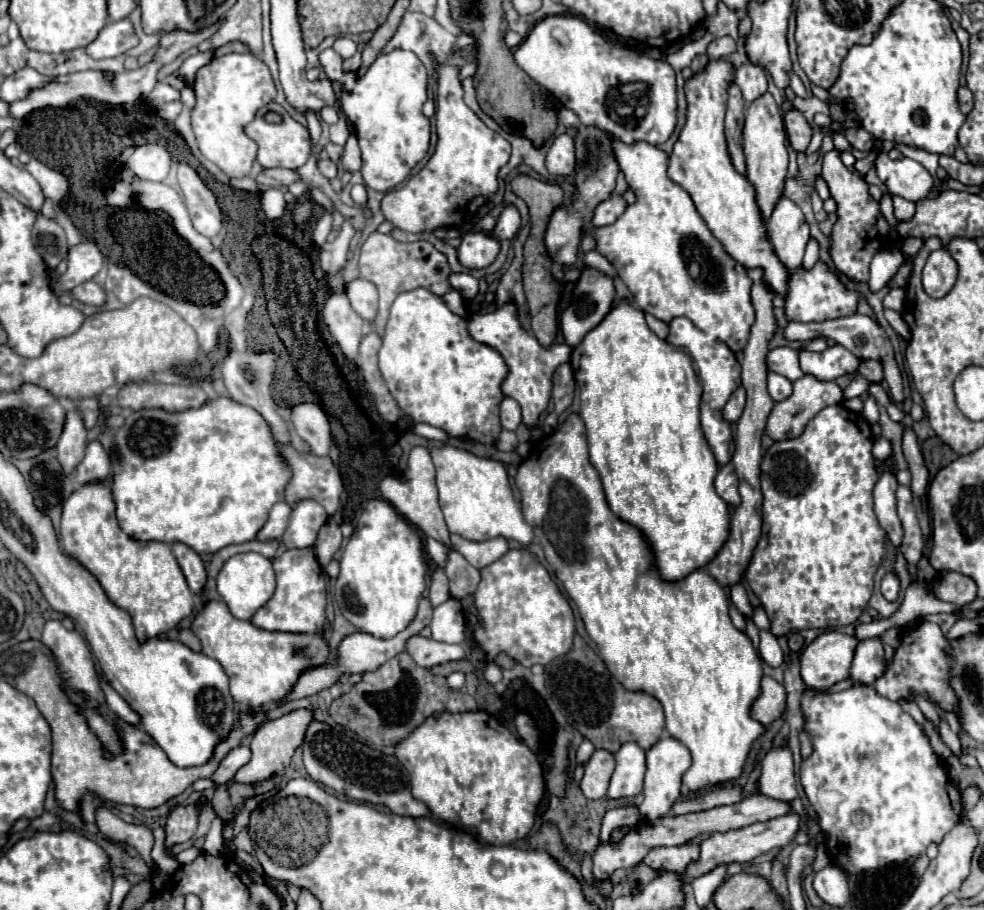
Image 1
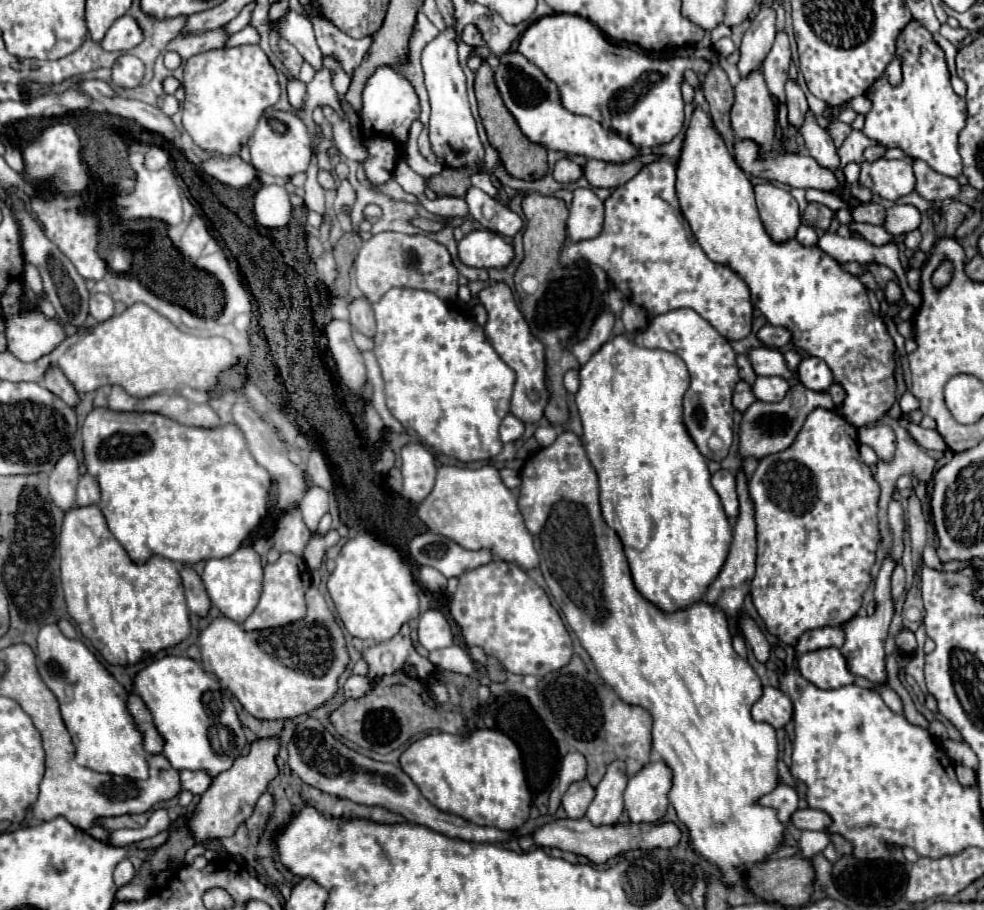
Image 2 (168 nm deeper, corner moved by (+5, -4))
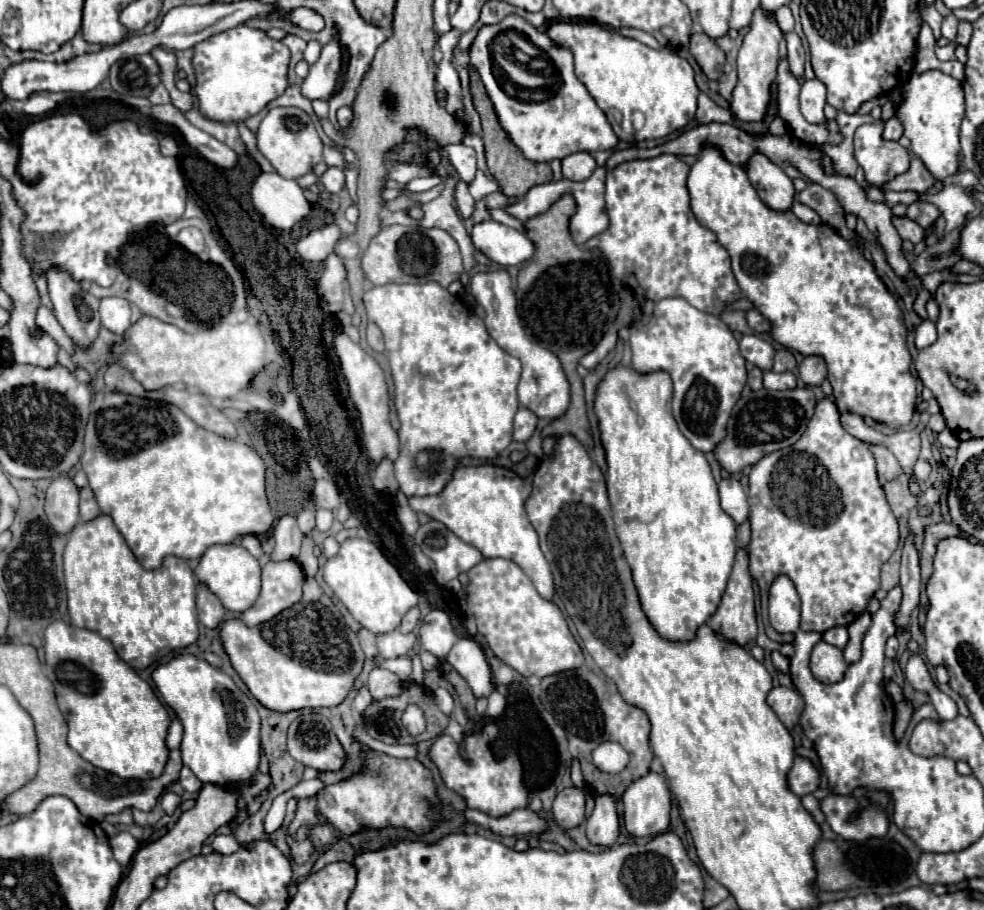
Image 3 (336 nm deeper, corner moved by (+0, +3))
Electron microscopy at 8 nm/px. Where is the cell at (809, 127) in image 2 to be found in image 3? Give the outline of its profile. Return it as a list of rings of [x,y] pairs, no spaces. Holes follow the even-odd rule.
[[[820,79],[802,81],[800,89],[800,111],[810,123],[824,123],[824,105],[826,105],[826,87]]]

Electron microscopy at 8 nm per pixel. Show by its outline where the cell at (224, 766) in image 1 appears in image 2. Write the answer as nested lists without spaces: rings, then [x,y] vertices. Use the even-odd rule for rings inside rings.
[[[183,770],[181,772],[181,784],[183,790],[189,790],[193,794],[203,794],[207,790],[207,786],[211,786],[213,776],[209,776],[205,770]]]

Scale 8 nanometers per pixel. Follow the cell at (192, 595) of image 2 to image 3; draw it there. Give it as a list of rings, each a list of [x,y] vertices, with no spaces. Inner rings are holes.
[[[198,583],[198,597],[196,597],[196,607],[198,607],[198,619],[204,627],[214,629],[222,623],[224,619],[224,607],[218,601],[214,593],[210,593],[202,583]]]

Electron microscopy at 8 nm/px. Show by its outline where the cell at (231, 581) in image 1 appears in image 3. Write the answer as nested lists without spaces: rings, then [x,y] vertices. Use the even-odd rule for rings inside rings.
[[[238,543],[230,545],[212,545],[200,557],[194,575],[200,583],[204,583],[224,605],[224,609],[242,613],[258,599],[260,593],[260,565],[258,561]]]

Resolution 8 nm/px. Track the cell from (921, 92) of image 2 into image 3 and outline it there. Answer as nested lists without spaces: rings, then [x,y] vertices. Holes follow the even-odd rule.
[[[926,71],[920,75],[912,73],[912,79],[904,85],[904,91],[906,97],[898,105],[896,115],[904,123],[904,135],[912,141],[912,153],[924,163],[924,167],[934,179],[954,175],[958,169],[956,153],[960,149],[960,121],[964,117],[964,91],[960,81],[940,71]]]

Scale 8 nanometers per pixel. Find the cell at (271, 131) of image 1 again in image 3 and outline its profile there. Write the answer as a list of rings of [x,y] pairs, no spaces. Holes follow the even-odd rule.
[[[276,107],[260,123],[256,133],[260,153],[272,163],[278,175],[286,179],[298,179],[310,173],[322,161],[322,141],[312,119],[296,107]]]

